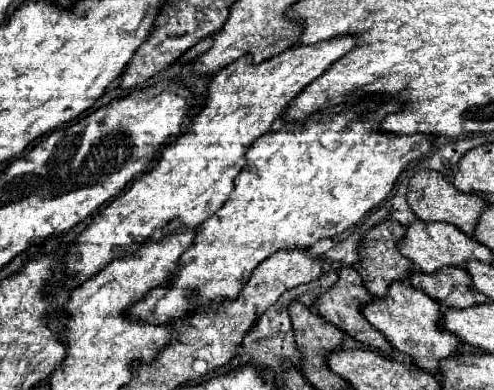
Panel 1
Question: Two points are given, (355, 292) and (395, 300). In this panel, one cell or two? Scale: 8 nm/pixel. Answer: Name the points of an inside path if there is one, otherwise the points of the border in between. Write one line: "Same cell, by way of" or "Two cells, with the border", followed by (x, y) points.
Two cells, with the border (376, 299), (362, 309), (363, 314), (377, 330), (380, 330), (385, 335), (385, 338), (394, 347)

